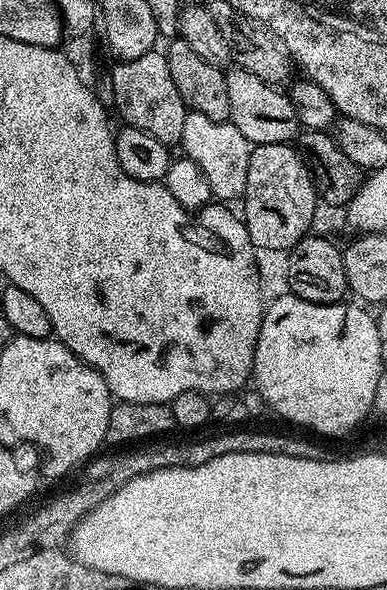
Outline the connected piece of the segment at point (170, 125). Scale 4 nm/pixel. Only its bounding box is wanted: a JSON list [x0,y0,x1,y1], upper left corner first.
[111,51,188,145]

